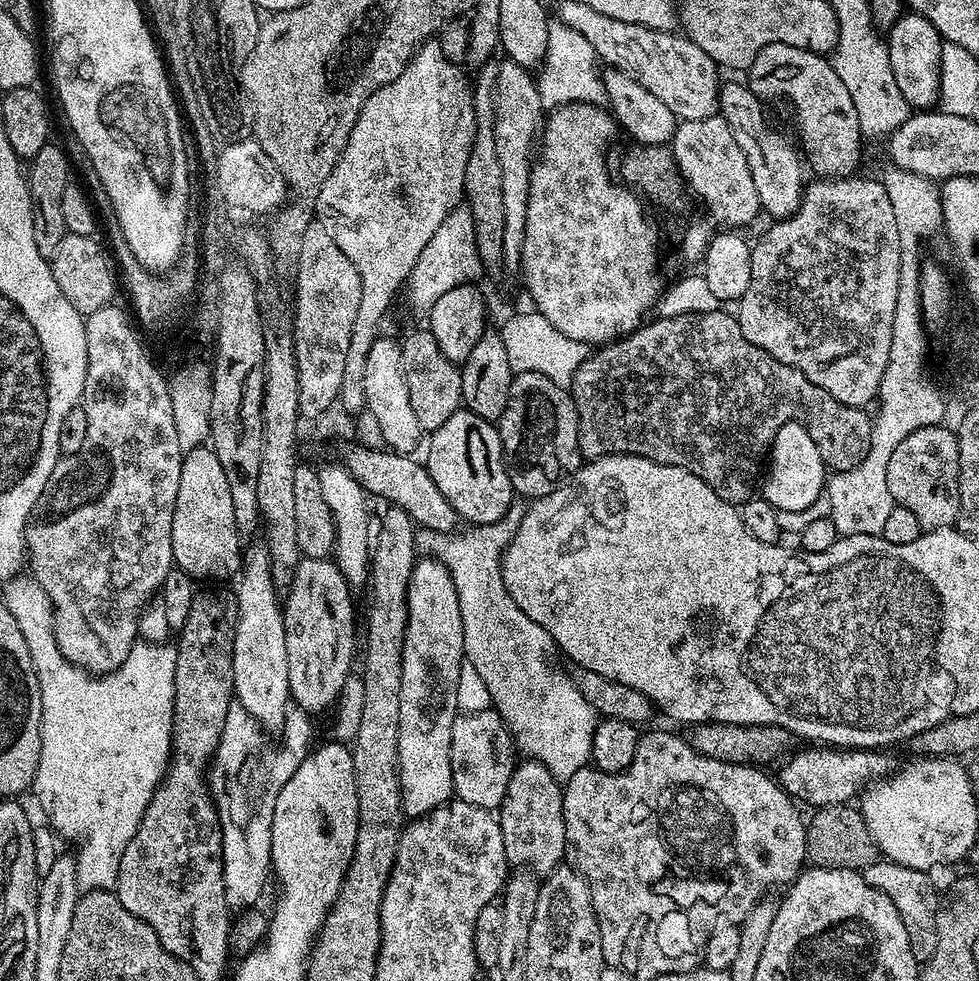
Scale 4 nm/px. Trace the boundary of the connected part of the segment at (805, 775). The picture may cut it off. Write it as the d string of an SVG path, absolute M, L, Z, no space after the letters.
M808 746L805 752L798 753L781 770L778 783L789 796L797 801L805 800L812 804L813 809L848 804L855 801L873 782L897 771L898 763L890 753L888 750L837 750L832 746Z

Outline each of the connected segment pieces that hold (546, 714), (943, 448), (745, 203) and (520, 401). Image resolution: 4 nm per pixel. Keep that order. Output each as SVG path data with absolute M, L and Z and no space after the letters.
M513 503L508 513L498 522L473 524L465 527L465 532L460 532L461 530L435 532L429 528L420 528L416 533L416 543L421 553L444 563L454 582L454 590L458 590L458 606L462 610L464 658L467 667L478 670L482 682L486 682L486 690L490 690L492 707L504 719L509 732L514 734L515 747L527 759L542 762L555 780L567 782L578 770L589 767L598 713L592 708L590 702L582 698L575 683L569 677L567 680L552 665L551 656L552 652L554 653L554 645L550 634L542 630L538 622L526 618L518 602L514 602L514 598L510 598L506 590L500 561L503 560L504 552L514 538L525 511L523 503Z
M943 423L926 426L914 430L894 450L887 463L887 489L890 490L895 507L911 510L918 518L921 529L951 528L958 518L960 491L958 490L958 442L956 433L950 427L944 428Z
M717 114L701 120L679 121L670 147L685 185L704 199L709 214L720 226L740 230L743 224L761 215L758 190L754 190L754 178L748 173L746 154L742 154L742 146L734 140L734 134L723 116Z
M518 372L512 377L510 398L498 421L504 451L504 468L517 497L549 496L565 483L564 475L582 466L578 442L578 414L572 393L540 373Z

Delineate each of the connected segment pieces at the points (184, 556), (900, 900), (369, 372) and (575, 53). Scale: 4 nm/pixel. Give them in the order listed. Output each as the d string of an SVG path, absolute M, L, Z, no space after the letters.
M208 446L185 453L181 459L178 497L175 499L174 522L171 523L173 563L194 580L212 578L214 582L224 582L227 581L224 580L226 578L232 577L233 579L241 571L244 561L244 548L243 546L241 548L240 540L242 536L237 530L237 523L234 519L230 486L227 485L221 462Z
M887 858L877 859L875 864L862 869L862 874L870 886L882 890L894 902L898 909L898 918L902 918L902 926L906 926L906 934L910 942L910 950L918 962L923 962L931 958L934 954L934 946L938 946L938 914L942 896L936 893L936 888L932 885L931 875L922 870L907 868L901 864L894 864Z
M387 334L376 338L366 356L365 393L365 409L377 419L387 449L404 455L413 455L419 442L421 445L424 433L418 426L418 418L414 415L414 408L410 406L399 339L394 340Z
M559 22L548 25L548 41L544 60L548 68L541 67L536 80L536 89L542 98L545 109L551 110L561 106L600 106L605 103L604 81L601 69L596 69L598 57L594 46L582 38L570 26Z

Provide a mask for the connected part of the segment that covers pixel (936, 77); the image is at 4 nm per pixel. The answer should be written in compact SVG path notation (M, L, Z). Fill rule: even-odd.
M901 15L886 32L890 67L898 89L912 110L928 110L940 98L940 59L942 37L925 16ZM908 15L908 16L907 16Z

